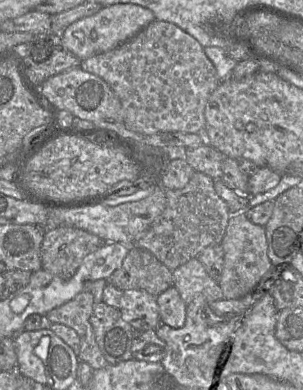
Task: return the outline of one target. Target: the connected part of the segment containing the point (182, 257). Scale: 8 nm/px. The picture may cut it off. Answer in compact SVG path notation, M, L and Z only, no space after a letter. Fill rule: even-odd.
M199 171L194 172L185 187L164 190L166 195L164 211L132 246L150 251L168 269L173 271L195 258L205 247L221 244L230 211L226 202L216 193L214 180Z

